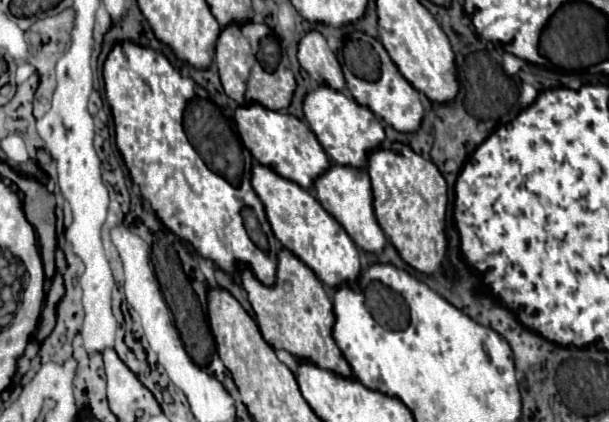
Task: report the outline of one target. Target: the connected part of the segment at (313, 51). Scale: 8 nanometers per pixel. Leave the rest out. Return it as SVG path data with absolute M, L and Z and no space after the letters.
M306 31L298 43L298 61L308 71L308 75L332 89L344 87L344 75L340 63L332 49L328 47L326 39L318 31Z

